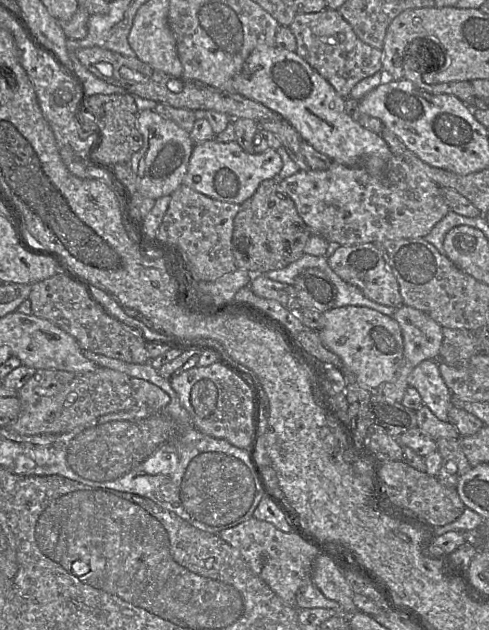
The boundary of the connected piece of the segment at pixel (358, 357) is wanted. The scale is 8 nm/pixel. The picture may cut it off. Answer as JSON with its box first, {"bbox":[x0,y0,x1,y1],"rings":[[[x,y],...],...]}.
{"bbox":[318,306,403,391],"rings":[[[344,306],[323,312],[324,325],[318,334],[324,346],[342,360],[357,383],[376,391],[391,381],[403,363],[403,337],[397,321],[374,309]]]}

